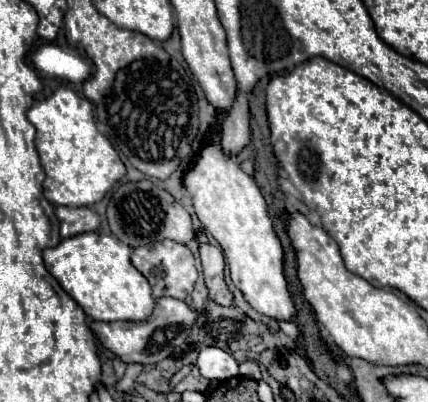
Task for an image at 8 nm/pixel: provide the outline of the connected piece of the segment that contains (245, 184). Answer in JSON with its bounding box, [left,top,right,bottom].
[183,134,295,320]

